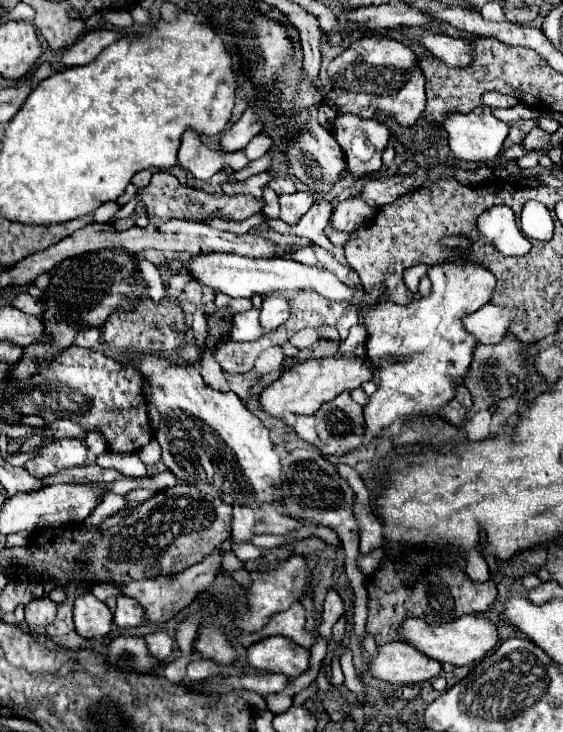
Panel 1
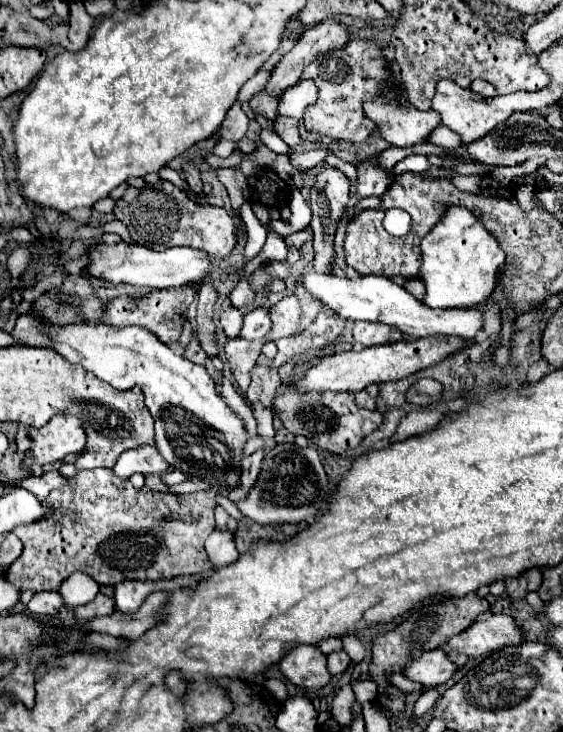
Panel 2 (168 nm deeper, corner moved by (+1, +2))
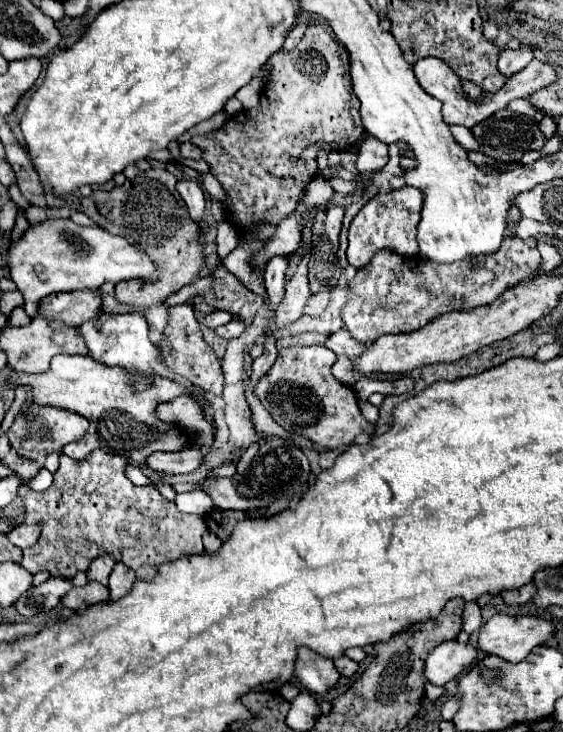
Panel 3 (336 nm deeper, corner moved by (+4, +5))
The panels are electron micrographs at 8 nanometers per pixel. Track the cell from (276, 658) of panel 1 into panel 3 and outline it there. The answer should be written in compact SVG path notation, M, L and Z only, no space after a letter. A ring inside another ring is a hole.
M299 646L295 660L295 678L309 692L327 692L339 680L339 672L333 666L333 660Z

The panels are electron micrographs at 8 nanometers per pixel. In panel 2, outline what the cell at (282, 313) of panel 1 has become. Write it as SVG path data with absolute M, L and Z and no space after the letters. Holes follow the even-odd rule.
M262 307L252 309L250 313L246 313L244 317L244 325L238 337L242 339L258 339L258 337L266 337L266 333L270 331L270 317L268 311Z

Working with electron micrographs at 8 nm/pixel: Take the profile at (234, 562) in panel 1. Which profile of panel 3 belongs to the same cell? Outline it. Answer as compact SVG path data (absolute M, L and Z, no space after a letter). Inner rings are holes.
M117 562L113 566L113 572L109 576L109 592L111 592L111 600L119 600L123 596L127 596L133 588L133 584L137 582L137 576L131 568L125 568L123 562Z

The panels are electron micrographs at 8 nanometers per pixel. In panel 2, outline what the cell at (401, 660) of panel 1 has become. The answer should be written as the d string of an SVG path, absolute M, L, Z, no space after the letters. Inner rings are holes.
M432 649L420 659L410 661L410 665L404 669L404 675L422 683L424 687L438 687L440 683L446 683L456 671L458 667L448 659L444 649Z

